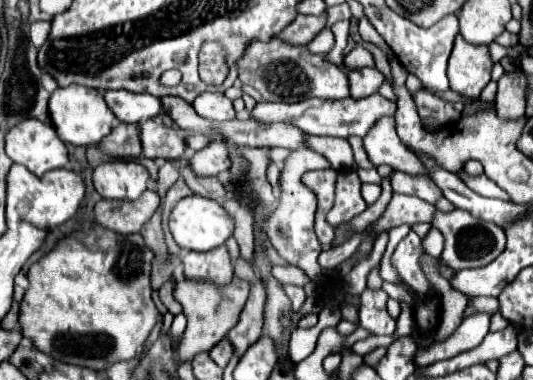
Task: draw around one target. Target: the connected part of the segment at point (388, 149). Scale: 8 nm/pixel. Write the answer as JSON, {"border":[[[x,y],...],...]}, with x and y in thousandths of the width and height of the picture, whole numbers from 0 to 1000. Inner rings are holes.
{"border":[[[739,311],[713,316],[713,326],[690,347],[690,363],[683,363],[683,389],[702,437],[728,432],[739,447],[799,458],[795,442],[788,442],[788,421],[780,421],[780,411],[773,411],[773,400],[765,400],[765,389],[747,363],[739,342]]]}

